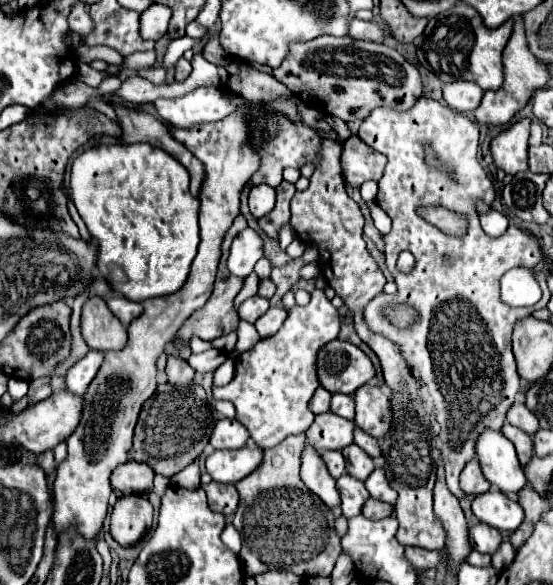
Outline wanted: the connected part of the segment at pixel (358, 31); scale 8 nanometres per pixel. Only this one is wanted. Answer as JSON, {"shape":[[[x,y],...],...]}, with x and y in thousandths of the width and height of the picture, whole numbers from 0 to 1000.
{"shape":[[[637,31],[633,38],[633,62],[644,68],[669,68],[669,72],[694,72],[694,51],[687,41],[680,41],[676,34],[662,38],[662,34],[647,34]]]}

